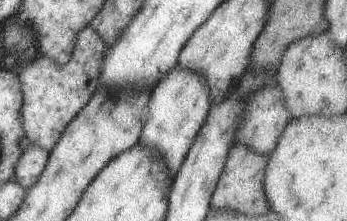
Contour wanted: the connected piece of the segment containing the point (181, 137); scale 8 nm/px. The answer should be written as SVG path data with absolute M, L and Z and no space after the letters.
M178 64L164 75L153 88L149 100L149 116L141 130L139 143L152 147L163 156L173 178L190 150L211 107L211 90L206 77L198 71Z

